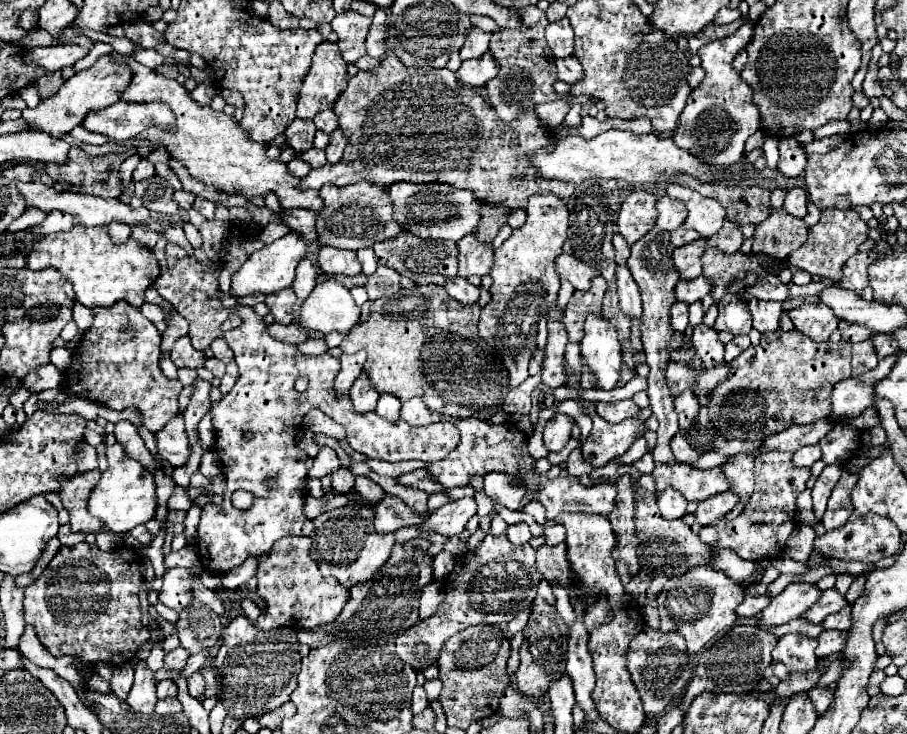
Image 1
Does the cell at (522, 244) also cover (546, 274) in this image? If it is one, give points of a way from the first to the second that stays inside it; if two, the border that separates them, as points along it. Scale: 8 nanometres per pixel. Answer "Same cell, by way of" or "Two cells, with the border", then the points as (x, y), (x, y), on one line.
Same cell, by way of (549, 268)

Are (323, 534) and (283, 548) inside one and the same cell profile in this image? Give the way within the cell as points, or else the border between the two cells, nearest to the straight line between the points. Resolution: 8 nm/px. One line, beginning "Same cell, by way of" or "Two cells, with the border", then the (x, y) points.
Two cells, with the border (311, 536), (311, 556), (314, 558), (314, 561), (318, 562), (322, 575), (325, 575), (326, 577), (335, 577), (346, 589), (351, 590)

